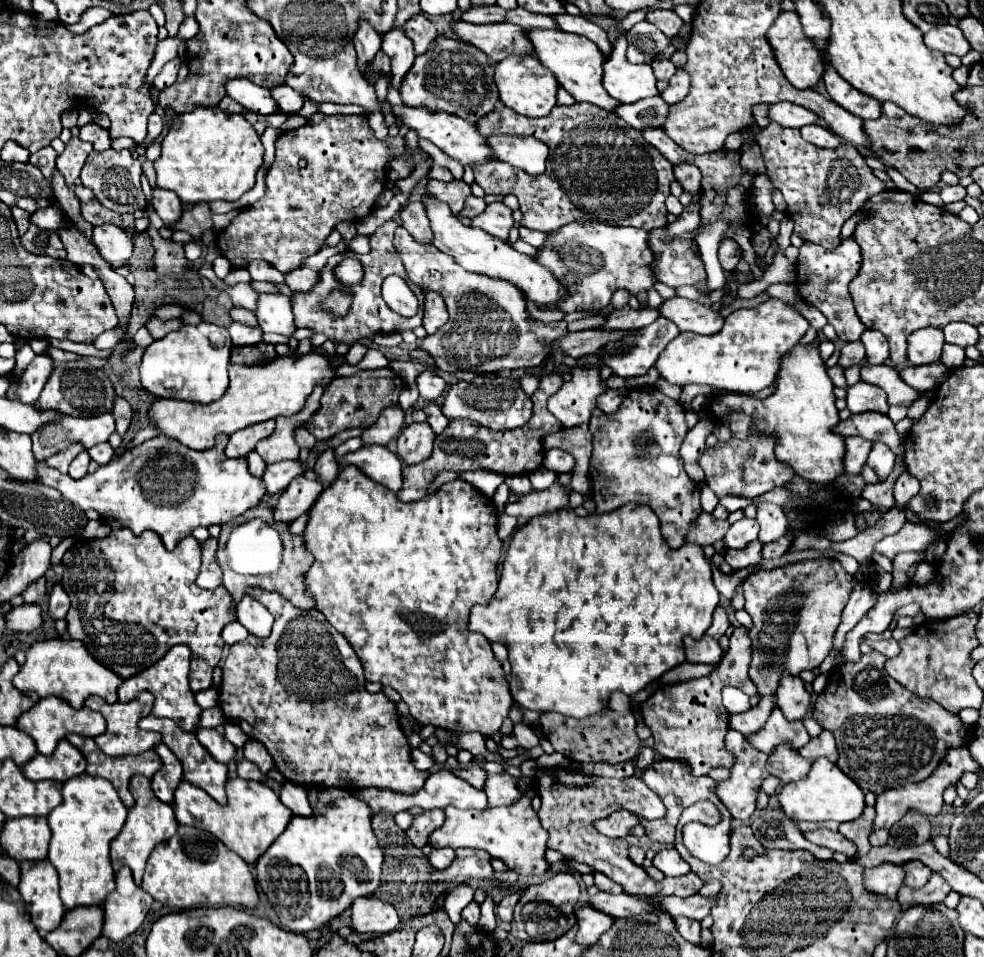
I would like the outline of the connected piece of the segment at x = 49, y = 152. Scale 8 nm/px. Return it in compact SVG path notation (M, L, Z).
M47 146L47 148L37 150L35 154L31 154L29 162L33 166L37 166L47 180L51 180L51 174L53 174L53 168L55 168L55 158L57 158L57 152L51 146Z

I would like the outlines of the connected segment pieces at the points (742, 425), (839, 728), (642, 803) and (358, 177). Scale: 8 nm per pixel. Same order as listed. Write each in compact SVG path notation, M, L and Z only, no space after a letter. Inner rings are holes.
M797 344L787 352L775 386L775 392L765 400L725 391L715 394L711 400L715 422L731 424L731 432L737 438L747 438L753 432L773 434L777 438L777 458L789 464L797 476L805 478L809 484L831 484L843 474L845 438L833 433L833 428L839 424L839 410L835 408L833 382L827 376L819 350L811 344Z
M879 652L863 654L859 664L839 664L831 674L827 688L819 694L813 718L819 722L823 730L833 732L839 748L839 760L837 766L855 782L859 782L859 788L863 792L875 792L881 794L883 790L903 786L907 782L919 782L927 778L937 764L941 762L943 754L949 748L963 746L967 736L967 726L959 720L957 714L949 714L943 710L937 702L923 700L915 694L911 694L907 688L899 686L883 668L885 656Z
M551 768L551 770L537 770L537 794L543 802L539 810L539 818L543 828L549 832L549 848L559 850L567 860L577 860L583 864L593 866L597 872L609 876L613 882L617 882L625 894L641 896L641 898L655 898L655 896L679 896L687 898L701 890L703 880L689 872L685 876L677 878L665 878L663 882L655 882L641 866L635 866L627 856L627 842L625 840L611 840L603 838L595 828L593 822L599 818L607 818L615 810L629 810L643 818L661 818L665 814L663 802L659 802L659 796L647 788L647 784L637 778L597 778L587 776L581 772L569 772L563 768ZM541 776L547 776L553 780L553 786L541 786Z
M325 116L325 120L323 120L321 124L307 122L305 126L297 128L297 130L283 132L283 134L279 136L279 140L277 140L275 162L273 162L271 170L267 172L267 180L265 180L267 190L265 190L265 196L259 198L253 206L241 210L241 212L229 222L229 226L221 232L221 236L217 238L217 246L219 246L221 254L231 262L231 268L235 268L235 270L237 270L237 268L247 268L253 260L265 260L267 264L271 264L273 268L277 268L281 274L287 274L287 272L299 268L301 262L303 262L307 256L319 252L319 250L325 246L327 236L335 230L335 226L337 226L339 222L357 222L357 220L367 218L367 216L373 212L375 202L377 202L377 196L381 194L381 188L384 188L385 164L391 162L391 160L395 160L395 158L401 158L403 154L405 154L405 146L393 146L391 138L385 138L385 140L375 138L375 134L373 134L373 130L371 130L371 126L369 126L369 122L367 122L365 116Z

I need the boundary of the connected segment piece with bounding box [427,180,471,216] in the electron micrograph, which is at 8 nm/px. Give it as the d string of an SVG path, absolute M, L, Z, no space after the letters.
M429 180L427 182L427 194L431 198L447 202L451 212L457 216L463 210L463 202L471 194L471 190L469 190L469 186L463 180L453 180L453 182Z

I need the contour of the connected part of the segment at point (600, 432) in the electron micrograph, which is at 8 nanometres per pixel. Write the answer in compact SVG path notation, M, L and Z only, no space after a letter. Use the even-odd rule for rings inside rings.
M645 386L639 390L631 390L617 412L613 414L601 414L599 418L589 420L589 430L593 434L593 456L589 464L589 474L593 482L591 496L597 504L597 512L605 514L611 510L617 510L623 504L639 502L653 508L661 522L663 538L671 548L679 548L685 544L685 538L689 530L697 524L699 514L703 512L701 500L699 500L699 486L687 476L683 470L683 462L679 458L681 442L687 434L687 422L685 422L685 408L681 402L675 402L667 398L663 392L659 392L655 386Z

